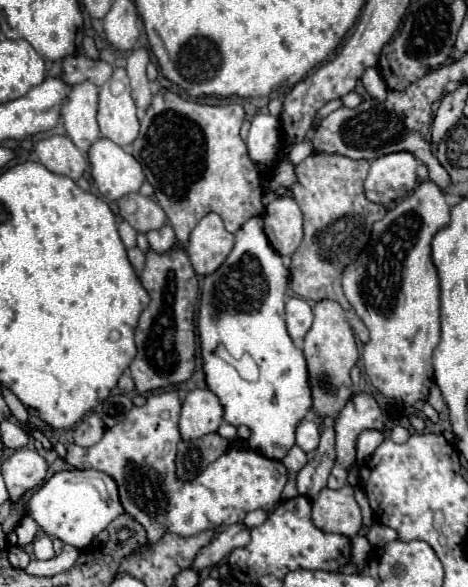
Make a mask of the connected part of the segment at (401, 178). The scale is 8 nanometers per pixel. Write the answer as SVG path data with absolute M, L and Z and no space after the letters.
M409 152L385 154L371 162L365 194L371 202L389 206L409 194L417 184L417 158Z

